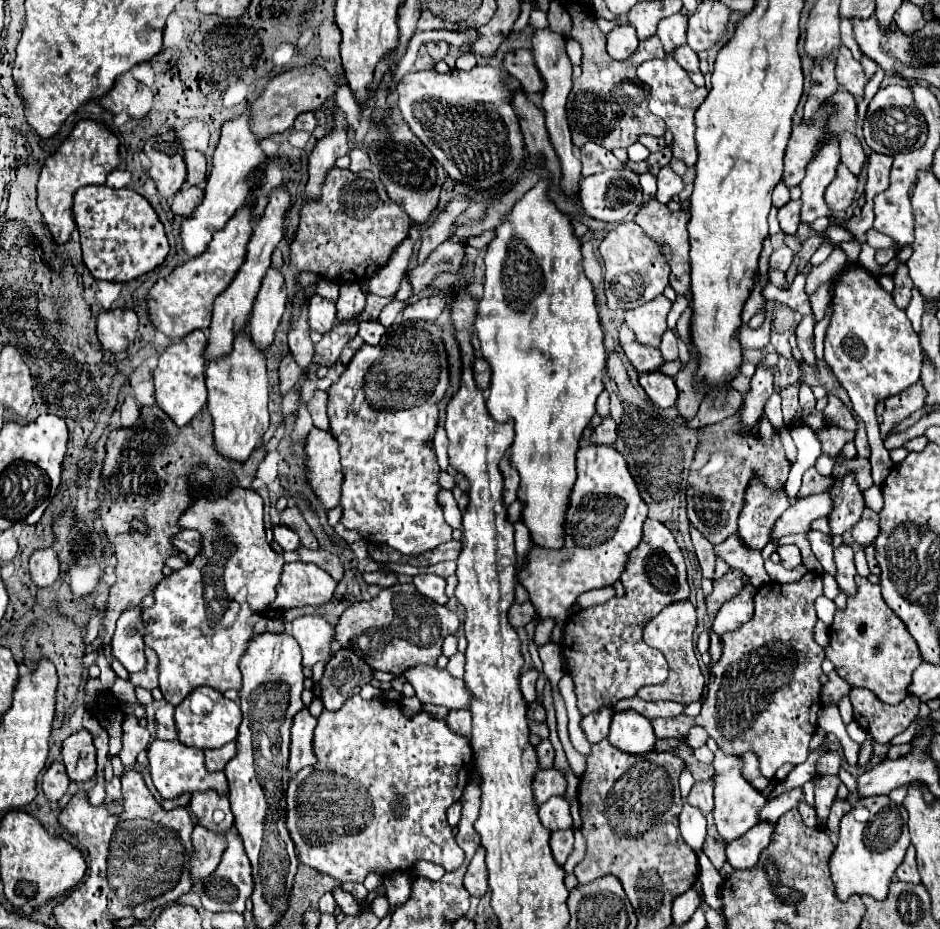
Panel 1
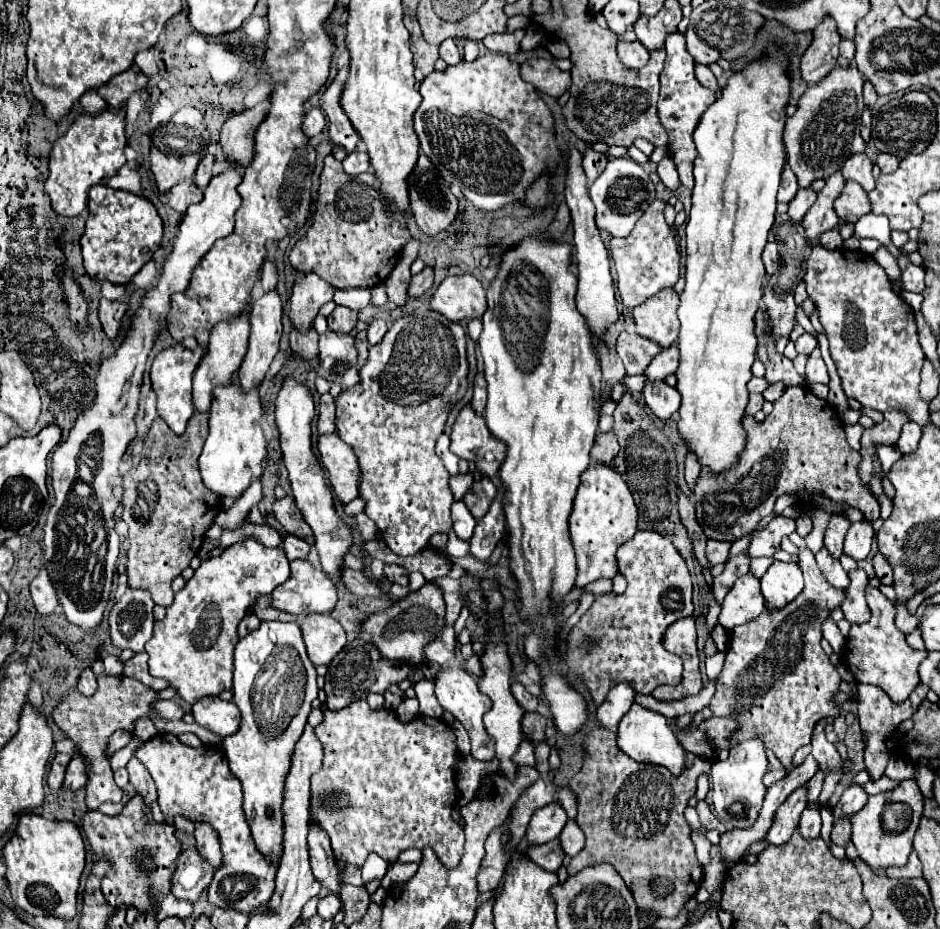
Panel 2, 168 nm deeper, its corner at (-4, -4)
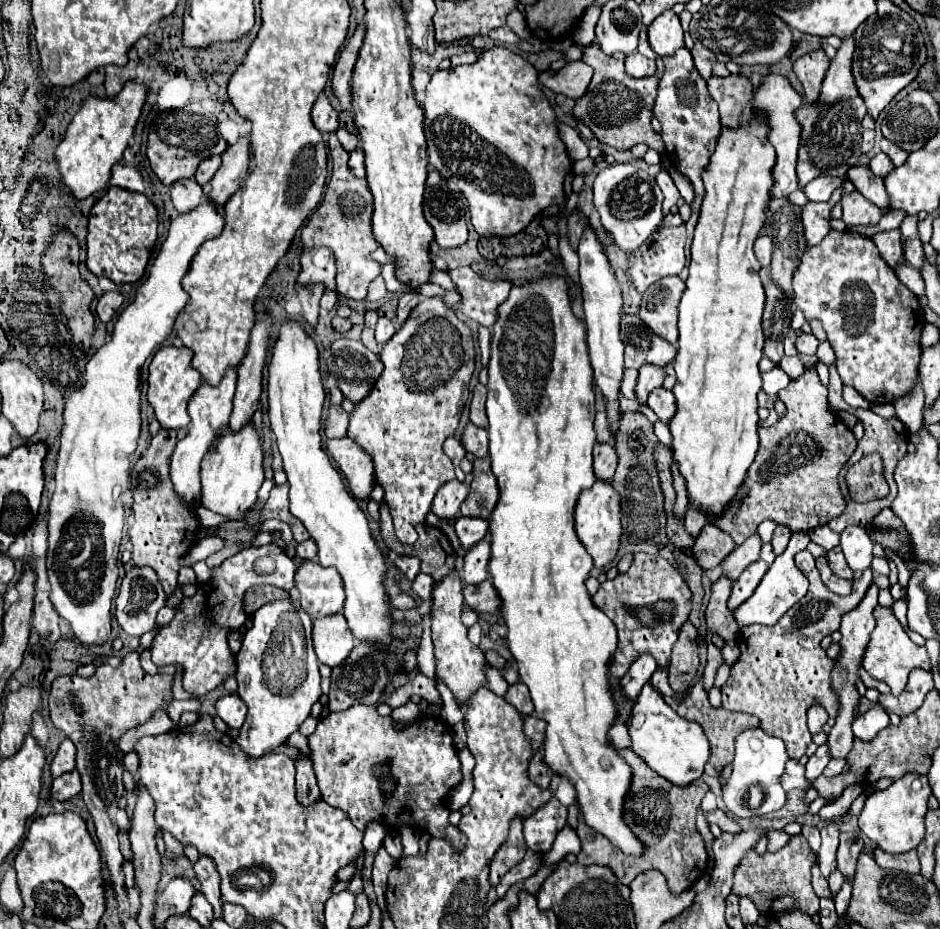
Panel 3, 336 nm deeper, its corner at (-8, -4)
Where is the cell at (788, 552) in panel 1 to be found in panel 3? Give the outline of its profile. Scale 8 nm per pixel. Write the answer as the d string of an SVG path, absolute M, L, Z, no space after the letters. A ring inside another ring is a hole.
M793 532L787 550L775 558L775 562L771 564L771 568L767 570L767 574L763 576L761 584L755 588L753 596L747 598L737 610L733 610L733 618L737 620L739 628L749 626L749 624L765 624L765 626L773 626L793 604L797 604L797 600L801 600L807 594L807 578L801 574L801 570L795 566L795 554L799 550L807 547L810 542L808 534L803 532Z

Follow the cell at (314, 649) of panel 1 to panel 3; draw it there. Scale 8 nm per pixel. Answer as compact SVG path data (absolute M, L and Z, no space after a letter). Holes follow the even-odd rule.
M343 614L325 616L313 622L313 644L321 664L341 664L355 646L355 638L345 622Z

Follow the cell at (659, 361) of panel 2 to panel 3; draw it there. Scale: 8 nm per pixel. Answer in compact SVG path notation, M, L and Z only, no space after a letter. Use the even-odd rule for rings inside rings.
M651 364L639 368L639 380L635 386L635 400L639 404L645 404L649 392L663 384L665 374L667 374L667 368L659 368L659 366L651 366Z

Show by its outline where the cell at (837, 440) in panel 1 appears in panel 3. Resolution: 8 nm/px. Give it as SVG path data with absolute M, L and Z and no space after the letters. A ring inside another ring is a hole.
M805 368L805 372L799 378L791 380L789 386L785 386L779 392L779 398L785 402L787 414L781 420L777 420L777 424L761 428L759 454L747 472L747 480L737 492L737 498L733 500L729 510L723 516L713 518L713 524L725 530L735 540L735 544L743 544L749 536L753 536L757 532L757 526L767 518L791 528L791 532L809 532L837 518L845 510L845 500L839 492L837 474L857 448L857 440L853 432L837 418L837 414L829 410L827 388L821 384L815 368Z

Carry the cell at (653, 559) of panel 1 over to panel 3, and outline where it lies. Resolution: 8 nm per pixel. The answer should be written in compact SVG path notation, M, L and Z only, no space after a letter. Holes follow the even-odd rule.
M643 552L635 554L631 568L613 580L605 580L593 596L593 602L613 620L619 632L619 646L609 666L613 678L621 678L631 662L645 650L655 656L659 666L669 668L671 648L677 640L679 628L691 612L691 592L683 576L667 560Z

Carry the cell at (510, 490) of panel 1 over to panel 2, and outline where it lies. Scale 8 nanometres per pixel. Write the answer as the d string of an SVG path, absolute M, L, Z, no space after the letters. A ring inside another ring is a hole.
M499 486L497 496L495 496L489 512L477 522L475 534L469 540L471 554L481 560L487 560L491 556L491 552L495 550L497 542L503 536L503 530L505 530L505 514L501 510L503 500L505 500L505 490L501 490L501 486Z

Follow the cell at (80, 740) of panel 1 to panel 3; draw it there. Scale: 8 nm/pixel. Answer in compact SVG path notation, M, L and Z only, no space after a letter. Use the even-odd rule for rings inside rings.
M73 770L73 772L67 772L59 778L53 780L53 786L51 786L51 794L49 794L49 804L53 804L53 800L57 802L65 802L69 798L73 798L75 794L81 792L81 778L79 778L79 772Z

